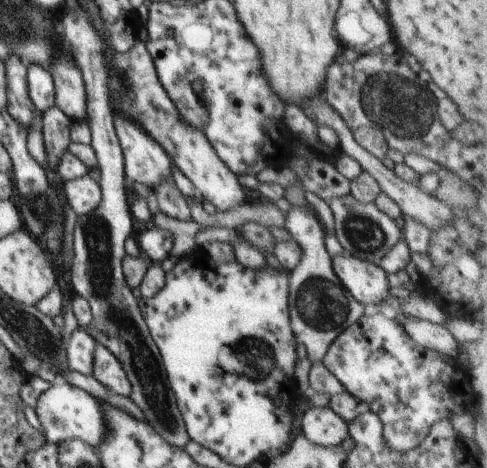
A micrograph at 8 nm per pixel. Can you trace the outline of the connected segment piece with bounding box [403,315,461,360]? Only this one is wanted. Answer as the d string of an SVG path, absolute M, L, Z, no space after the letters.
M405 315L403 327L418 343L443 355L450 355L454 360L460 359L460 346L452 333L444 325Z

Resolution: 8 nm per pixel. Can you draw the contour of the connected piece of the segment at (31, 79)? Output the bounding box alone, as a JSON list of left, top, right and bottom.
[27,65,55,112]

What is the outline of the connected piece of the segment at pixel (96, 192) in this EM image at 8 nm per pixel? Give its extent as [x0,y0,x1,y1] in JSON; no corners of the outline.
[63,176,101,215]

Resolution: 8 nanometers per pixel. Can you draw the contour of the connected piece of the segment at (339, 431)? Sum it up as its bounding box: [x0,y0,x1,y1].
[301,407,349,447]

